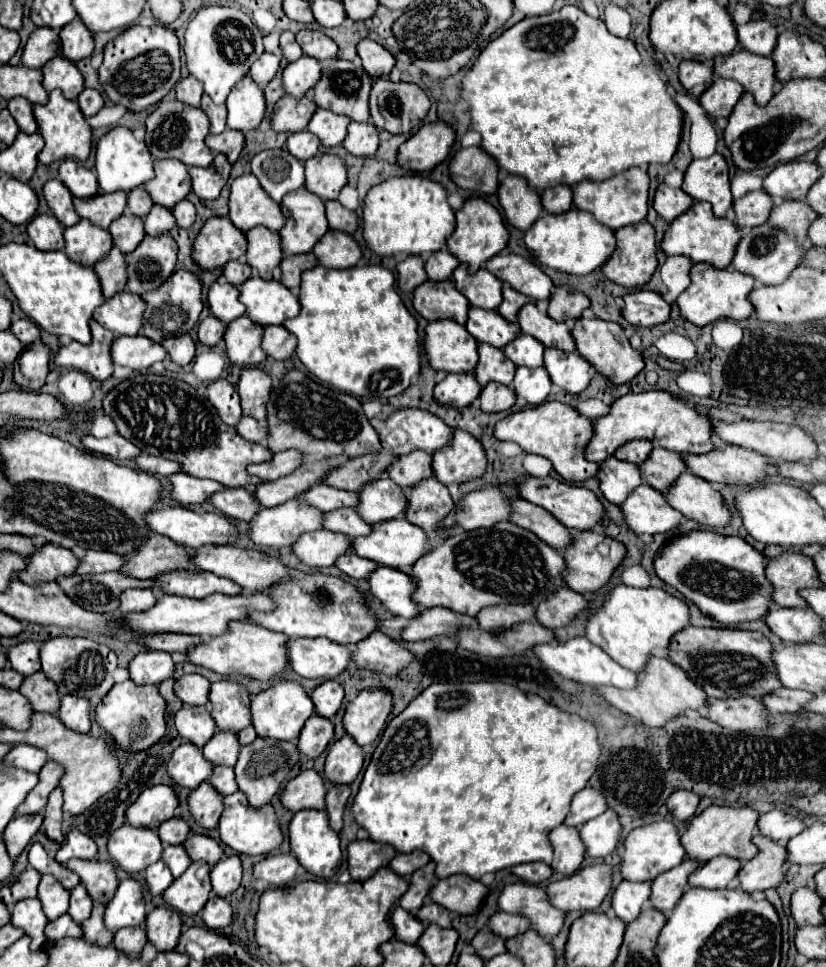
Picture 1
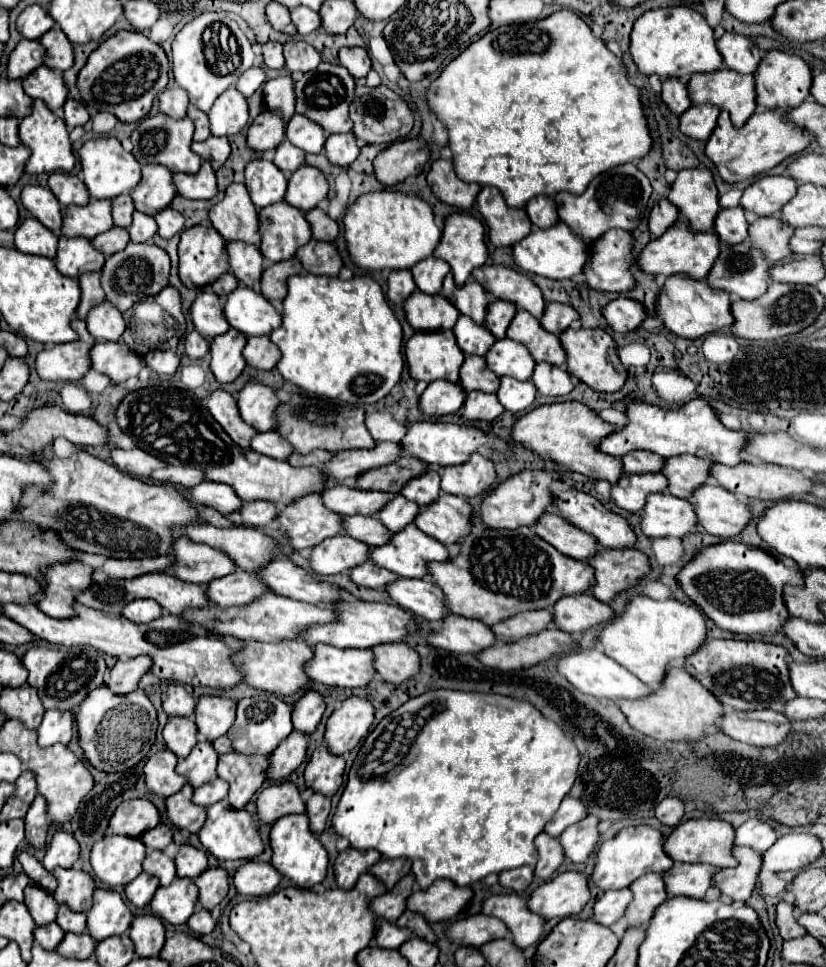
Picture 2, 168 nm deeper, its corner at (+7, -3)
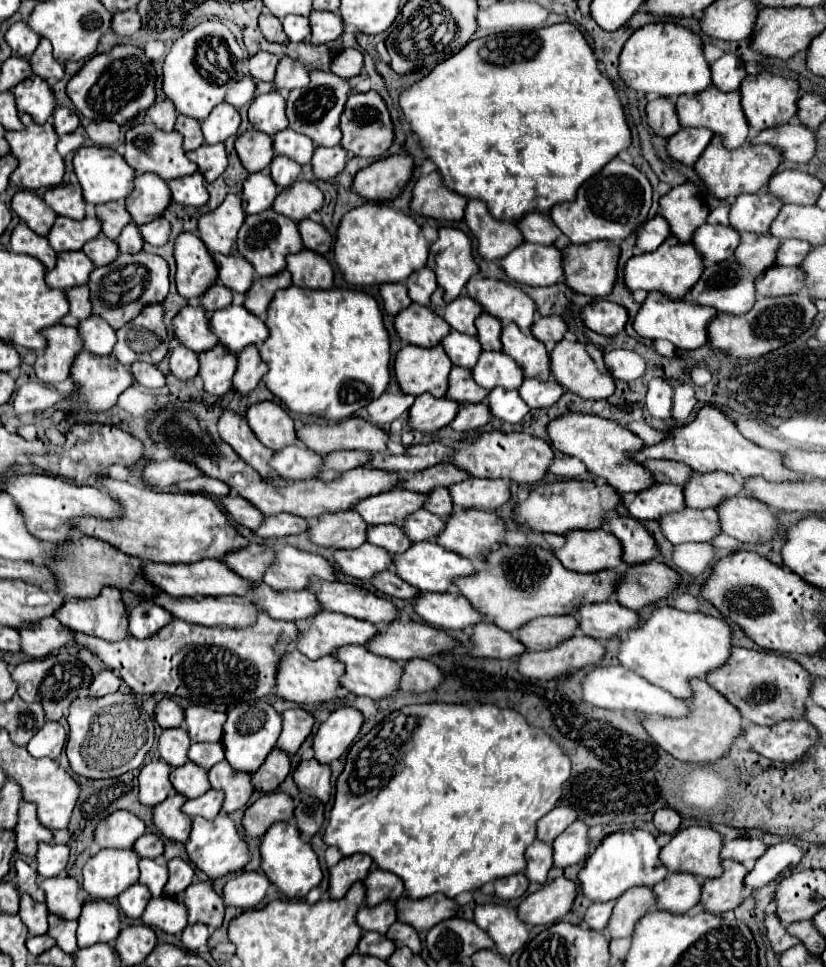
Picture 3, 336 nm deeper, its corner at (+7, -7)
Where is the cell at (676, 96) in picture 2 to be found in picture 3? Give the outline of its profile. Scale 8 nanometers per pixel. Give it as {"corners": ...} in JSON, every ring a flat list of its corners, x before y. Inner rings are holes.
{"corners":[[657,97,657,99,649,101,647,107,645,107,645,113,647,113,649,127,659,137,667,139,667,137,671,137,673,133,677,133,681,129,675,105,673,105,673,101,669,101,665,97]]}

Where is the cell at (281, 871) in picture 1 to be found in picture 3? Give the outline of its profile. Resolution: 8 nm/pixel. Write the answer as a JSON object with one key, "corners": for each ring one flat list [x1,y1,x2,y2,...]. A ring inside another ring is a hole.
{"corners":[[239,873,233,875,223,887,223,899,227,905,249,909,265,897,269,885,271,883,263,873]]}

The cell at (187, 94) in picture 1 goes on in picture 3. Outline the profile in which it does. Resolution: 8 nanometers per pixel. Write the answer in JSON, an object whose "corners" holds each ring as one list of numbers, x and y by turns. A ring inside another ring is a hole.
{"corners":[[165,99,161,103,155,103,147,109,145,113,145,119,149,123,153,123,157,129,161,131,173,131,173,125,175,125,175,119,177,119,177,111,173,109,173,105]]}

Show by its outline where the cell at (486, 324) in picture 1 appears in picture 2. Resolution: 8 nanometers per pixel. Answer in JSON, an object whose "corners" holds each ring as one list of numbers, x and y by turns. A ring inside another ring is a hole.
{"corners":[[465,315,459,317,457,325,453,327,453,333,457,337,457,345,461,347,461,351,469,355,485,355,497,341,493,333,487,331,485,325,477,325,469,321,469,317]]}

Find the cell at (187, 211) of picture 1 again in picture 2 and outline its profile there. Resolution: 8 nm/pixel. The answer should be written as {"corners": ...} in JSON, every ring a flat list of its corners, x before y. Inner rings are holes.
{"corners":[[167,207,167,209,163,209,161,213,155,215,155,221,157,221,157,225,159,225,159,231,157,231,157,233,159,233,163,239,169,239,169,237,173,237,173,235,177,235,177,233,183,231,185,217,181,217,181,213,177,213,175,209]]}

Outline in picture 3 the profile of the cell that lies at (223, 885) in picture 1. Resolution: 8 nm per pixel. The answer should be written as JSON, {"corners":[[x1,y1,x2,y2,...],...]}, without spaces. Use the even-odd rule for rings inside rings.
{"corners":[[191,883,185,889,185,907,189,913,189,925,203,923,209,929,219,929,223,923,223,899,213,891,211,883]]}

